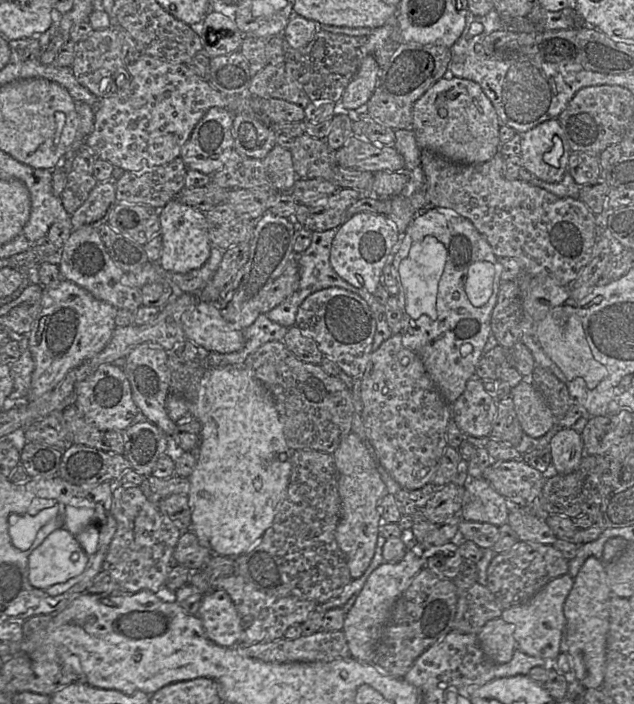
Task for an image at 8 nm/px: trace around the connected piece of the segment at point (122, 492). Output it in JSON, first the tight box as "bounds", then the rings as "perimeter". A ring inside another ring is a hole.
{"bounds":[102,484,183,594],"perimeter":[[[115,484],[112,494],[111,513],[117,529],[102,570],[117,584],[119,593],[135,594],[142,590],[157,593],[164,587],[174,565],[173,552],[183,531],[150,503],[139,487]]]}

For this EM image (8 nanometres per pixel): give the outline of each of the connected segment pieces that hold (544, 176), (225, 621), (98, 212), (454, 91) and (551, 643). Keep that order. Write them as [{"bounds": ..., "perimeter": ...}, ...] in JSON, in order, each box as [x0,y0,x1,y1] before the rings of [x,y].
[{"bounds":[522,119,571,183],"perimeter":[[[558,119],[544,121],[522,134],[522,166],[544,182],[558,183],[563,179],[571,153]]]},{"bounds":[198,590,242,647],"perimeter":[[[223,590],[204,594],[198,618],[202,621],[207,637],[221,647],[235,647],[240,640],[242,623],[238,611]]]},{"bounds":[71,180,116,229],"perimeter":[[[113,180],[98,183],[86,201],[71,216],[72,229],[94,225],[116,204],[116,186]]]},{"bounds":[411,76,500,164],"perimeter":[[[449,76],[436,81],[413,105],[411,130],[418,146],[445,159],[465,164],[482,164],[500,150],[500,123],[496,111],[480,85]]]},{"bounds":[501,573,574,659],"perimeter":[[[567,573],[549,582],[528,602],[503,610],[501,618],[515,625],[514,637],[518,650],[536,658],[557,659],[561,653],[560,643],[566,626],[564,604],[574,580]]]}]

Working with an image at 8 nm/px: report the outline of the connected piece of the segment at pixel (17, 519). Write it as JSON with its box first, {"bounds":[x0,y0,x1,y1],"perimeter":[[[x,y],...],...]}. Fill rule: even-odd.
{"bounds":[8,505,58,550],"perimeter":[[[58,505],[44,508],[36,515],[11,514],[8,518],[8,532],[12,540],[12,544],[19,550],[28,550],[38,531],[47,524],[52,518],[58,516]]]}

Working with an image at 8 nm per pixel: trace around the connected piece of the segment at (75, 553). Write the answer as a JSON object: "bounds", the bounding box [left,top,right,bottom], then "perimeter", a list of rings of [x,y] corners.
{"bounds":[28,528,87,590],"perimeter":[[[58,528],[30,553],[28,580],[33,587],[45,590],[79,576],[87,561],[78,539],[65,528]]]}

